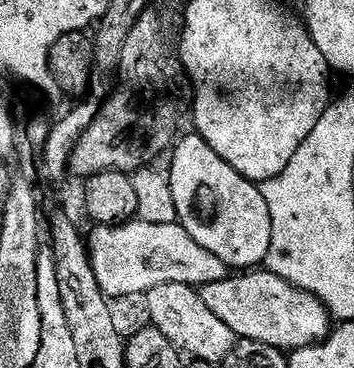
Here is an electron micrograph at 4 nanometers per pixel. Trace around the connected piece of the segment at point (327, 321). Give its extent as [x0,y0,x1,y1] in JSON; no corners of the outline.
[198,268,333,352]

